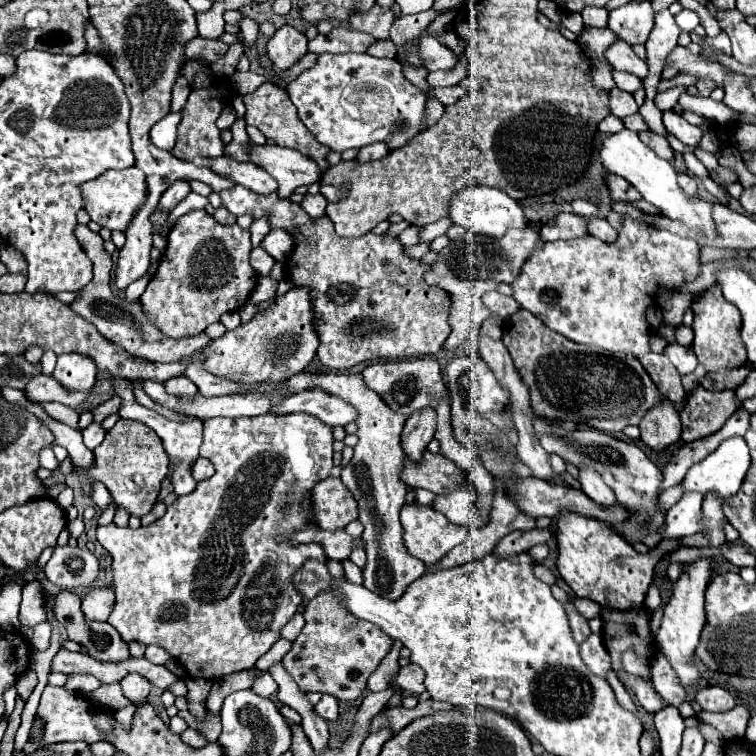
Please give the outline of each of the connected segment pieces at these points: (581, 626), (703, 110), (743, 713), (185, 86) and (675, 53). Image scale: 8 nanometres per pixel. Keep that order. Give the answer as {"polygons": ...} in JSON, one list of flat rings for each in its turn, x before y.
{"polygons":[[[571,597,571,603,565,605,565,611,567,611,567,617,569,617,569,627,571,627,571,633,573,633,573,639,575,643,583,643,591,631,589,631,589,625,587,625,587,619,581,617,577,611,575,611,575,605,573,605,573,597]],[[683,93,683,95,679,97,679,103,681,103,681,107,683,107,685,111,691,109,691,111,695,111,695,113,707,117,707,119,715,119,715,121,721,123,721,125,727,125,729,121,735,121,735,119,733,119,733,113,731,113,723,103,713,101,713,99,709,99,709,97,691,97,691,95]],[[735,705,727,713,699,713,699,719,719,729,725,739,741,739,747,729,749,711,745,705]],[[181,75,181,77,177,77,177,83,173,85,173,101,171,101,171,111,179,111,179,109,183,109,183,105,185,105,185,101,187,101,187,97,189,97,189,83,187,83,187,79,185,79,185,75]],[[675,47,665,65,675,65,679,71,689,71,689,73,699,73,699,77,705,77,705,75,713,75,717,85,721,87,723,85,723,79,733,75,733,71,725,71,723,65,719,63,705,63,703,59,699,59,699,55,691,55,685,47]]]}

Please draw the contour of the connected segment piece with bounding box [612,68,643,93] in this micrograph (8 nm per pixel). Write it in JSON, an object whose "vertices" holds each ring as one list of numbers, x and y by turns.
{"vertices":[[612,68,613,79,615,79,615,85,623,91,629,91,629,93,635,93,637,89,643,87,641,79,637,79,635,75,629,75,629,73,623,73,623,71,617,71]]}

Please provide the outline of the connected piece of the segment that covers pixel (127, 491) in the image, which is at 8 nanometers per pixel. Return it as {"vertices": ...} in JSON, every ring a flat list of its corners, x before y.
{"vertices":[[119,419,111,431,107,431,105,441,93,451,95,453,95,465,87,471,73,469,72,473,79,475,91,475,97,481,101,481,115,503,125,507,131,515,143,517,147,515,161,491,161,481,167,475,167,453,161,445,161,439,157,433,137,421]]}

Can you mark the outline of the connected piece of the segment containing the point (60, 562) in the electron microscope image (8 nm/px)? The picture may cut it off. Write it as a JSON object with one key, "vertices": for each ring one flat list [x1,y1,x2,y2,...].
{"vertices":[[55,547,49,563,45,565,45,577,67,591,91,589,99,575,97,557,83,547]]}

